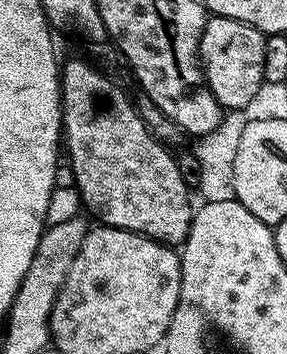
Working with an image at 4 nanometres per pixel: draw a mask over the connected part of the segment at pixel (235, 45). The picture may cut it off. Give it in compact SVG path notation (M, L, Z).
M212 16L205 21L204 31L200 37L200 66L204 70L204 80L208 83L214 100L218 100L218 104L225 111L243 110L250 107L251 102L259 96L260 89L265 89L263 65L266 61L266 46L266 35L242 20Z

